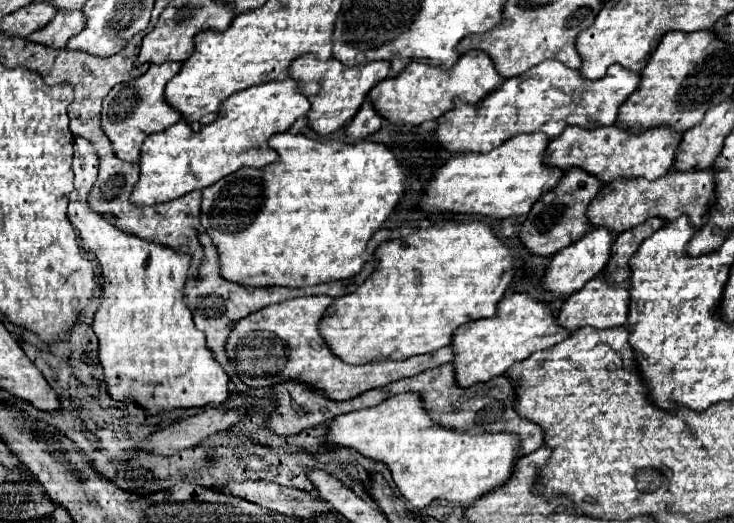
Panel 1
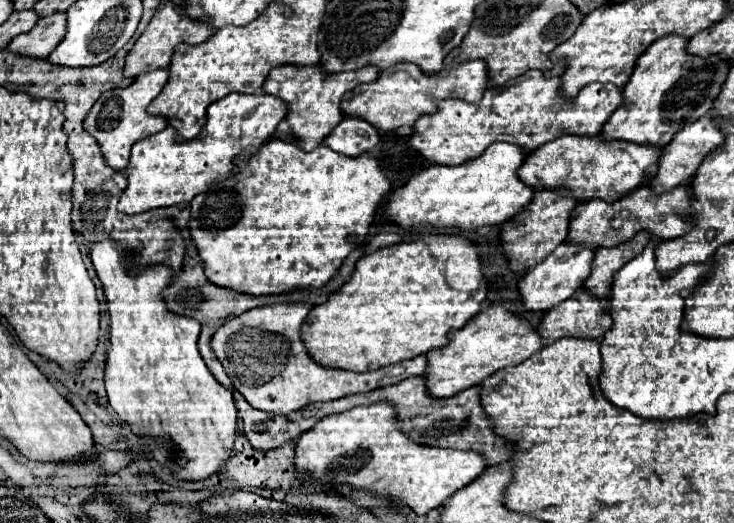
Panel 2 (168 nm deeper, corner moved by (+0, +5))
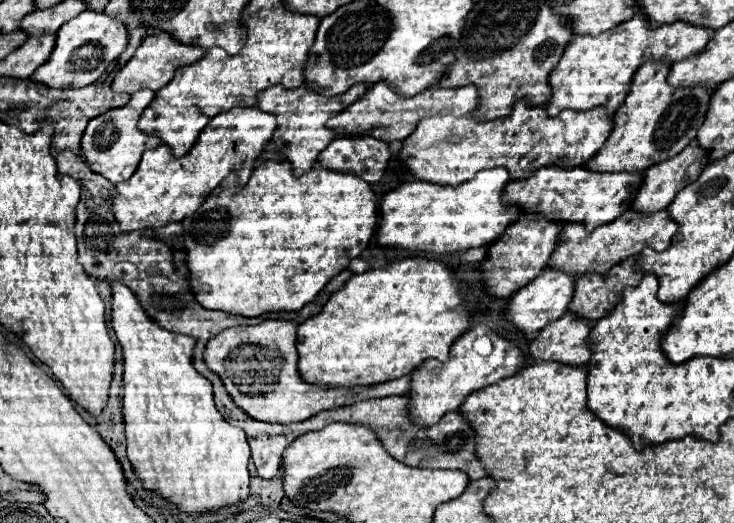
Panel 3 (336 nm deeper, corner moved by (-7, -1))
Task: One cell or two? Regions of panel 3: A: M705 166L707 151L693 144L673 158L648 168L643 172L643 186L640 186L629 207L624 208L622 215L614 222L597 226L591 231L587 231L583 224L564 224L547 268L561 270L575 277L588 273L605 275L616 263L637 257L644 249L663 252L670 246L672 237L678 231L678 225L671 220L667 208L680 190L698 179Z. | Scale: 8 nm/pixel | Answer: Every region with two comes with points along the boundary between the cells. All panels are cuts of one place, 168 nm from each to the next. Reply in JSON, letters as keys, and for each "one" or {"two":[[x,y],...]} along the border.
{"A":{"two":[[628,207],[644,213],[652,213],[659,209],[666,210]]}}

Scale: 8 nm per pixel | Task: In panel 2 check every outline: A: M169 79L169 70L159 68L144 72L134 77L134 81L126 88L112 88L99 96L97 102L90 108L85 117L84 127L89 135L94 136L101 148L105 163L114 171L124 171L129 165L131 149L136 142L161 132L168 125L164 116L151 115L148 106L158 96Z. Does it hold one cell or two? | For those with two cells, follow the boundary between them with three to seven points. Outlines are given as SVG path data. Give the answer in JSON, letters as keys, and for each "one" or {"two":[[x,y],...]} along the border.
{"A":"one"}

